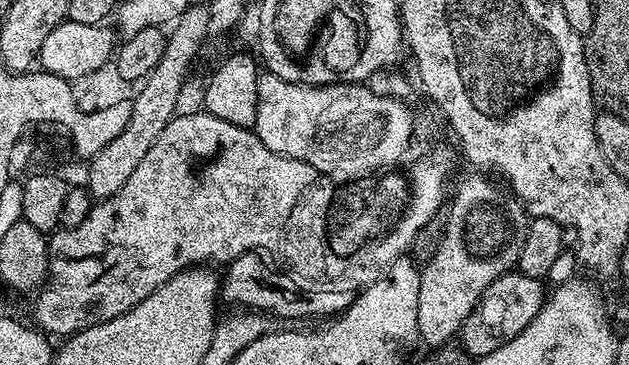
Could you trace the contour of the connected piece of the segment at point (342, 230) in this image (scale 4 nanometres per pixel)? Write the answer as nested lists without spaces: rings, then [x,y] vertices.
[[[376,172],[370,176],[352,178],[336,189],[327,217],[327,245],[336,255],[343,250],[360,250],[367,243],[382,239],[398,218],[403,217],[409,197],[409,178],[406,173],[391,173],[395,172]]]

